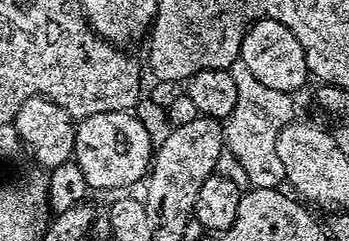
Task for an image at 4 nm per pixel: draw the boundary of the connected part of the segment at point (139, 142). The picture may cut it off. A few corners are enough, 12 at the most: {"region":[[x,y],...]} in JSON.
{"region":[[135,112],[76,121],[89,190],[139,186],[154,146]]}

